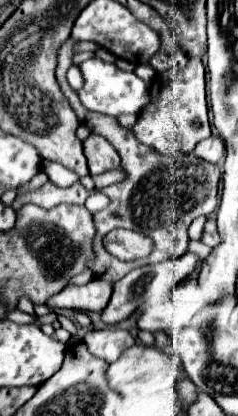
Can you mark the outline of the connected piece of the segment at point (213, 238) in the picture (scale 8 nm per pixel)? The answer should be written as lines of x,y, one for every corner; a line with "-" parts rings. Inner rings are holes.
215,215
207,217
207,223
205,223
205,231
203,231
203,239
201,241
205,245
209,245
209,247
215,247
221,241
221,237
217,233
217,225
215,225

